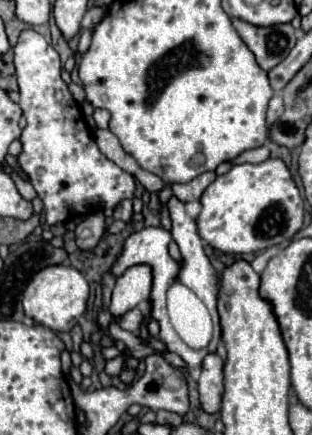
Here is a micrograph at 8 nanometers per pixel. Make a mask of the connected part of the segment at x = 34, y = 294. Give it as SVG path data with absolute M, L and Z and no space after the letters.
M52 265L36 273L36 277L28 283L24 291L24 311L36 323L52 331L70 331L86 311L88 297L90 297L90 287L80 271L68 265Z

